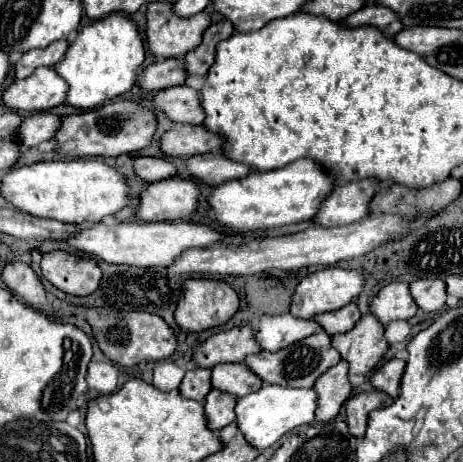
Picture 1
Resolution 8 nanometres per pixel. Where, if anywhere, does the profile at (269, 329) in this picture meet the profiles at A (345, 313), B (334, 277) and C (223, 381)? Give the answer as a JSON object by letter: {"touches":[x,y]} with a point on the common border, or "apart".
{"A":{"touches":[317,322]},"B":{"touches":[300,317]},"C":"apart"}

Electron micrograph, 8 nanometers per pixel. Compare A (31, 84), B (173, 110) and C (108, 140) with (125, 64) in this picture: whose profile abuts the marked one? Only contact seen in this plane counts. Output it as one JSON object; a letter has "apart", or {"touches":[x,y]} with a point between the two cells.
{"A":{"touches":[65,82]},"B":"apart","C":{"touches":[102,104]}}

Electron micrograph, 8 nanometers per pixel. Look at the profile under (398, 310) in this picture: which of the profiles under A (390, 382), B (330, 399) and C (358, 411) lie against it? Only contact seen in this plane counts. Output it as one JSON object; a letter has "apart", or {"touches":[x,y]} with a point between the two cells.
{"A":"apart","B":"apart","C":"apart"}

